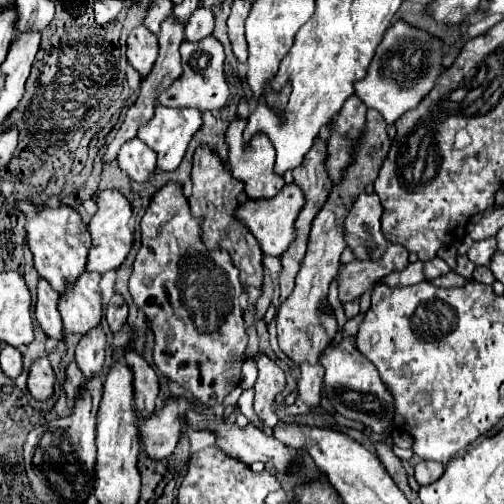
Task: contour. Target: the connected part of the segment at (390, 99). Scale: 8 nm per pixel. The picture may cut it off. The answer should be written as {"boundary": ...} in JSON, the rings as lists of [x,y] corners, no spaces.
{"boundary":[[[395,22],[385,32],[383,42],[377,46],[365,80],[355,84],[355,94],[365,102],[367,108],[379,110],[387,124],[395,122],[399,116],[421,102],[421,98],[433,88],[437,76],[443,72],[441,48],[443,42],[431,34],[411,28],[405,22]]]}

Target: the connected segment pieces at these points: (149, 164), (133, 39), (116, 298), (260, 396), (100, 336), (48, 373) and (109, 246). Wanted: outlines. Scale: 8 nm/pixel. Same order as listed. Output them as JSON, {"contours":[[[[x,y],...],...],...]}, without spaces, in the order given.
{"contours":[[[[139,138],[125,142],[117,156],[119,168],[135,182],[147,182],[157,172],[157,154]]],[[[139,26],[129,34],[127,60],[141,78],[147,78],[153,70],[153,64],[157,60],[157,36],[153,36],[145,26]]],[[[121,294],[111,296],[111,300],[107,302],[107,308],[105,308],[105,318],[111,326],[111,332],[119,332],[123,328],[123,324],[127,322],[127,304]]],[[[257,354],[255,356],[257,368],[259,368],[259,378],[255,384],[255,414],[259,416],[259,420],[265,426],[275,426],[279,420],[271,410],[271,404],[275,402],[275,394],[279,394],[285,386],[285,376],[281,372],[281,368],[275,364],[275,360],[271,360],[265,354]]],[[[101,328],[89,330],[75,350],[75,360],[79,370],[83,372],[85,380],[95,378],[95,374],[103,374],[105,362],[105,334]]],[[[39,358],[33,362],[31,372],[29,372],[29,382],[27,388],[35,400],[49,400],[53,396],[53,386],[55,386],[55,374],[47,358]]],[[[103,190],[97,196],[97,212],[89,222],[89,232],[91,232],[91,250],[87,256],[87,272],[97,272],[105,274],[109,270],[117,270],[123,260],[127,258],[131,246],[133,246],[133,232],[129,228],[131,220],[131,204],[127,196],[119,190]]]]}

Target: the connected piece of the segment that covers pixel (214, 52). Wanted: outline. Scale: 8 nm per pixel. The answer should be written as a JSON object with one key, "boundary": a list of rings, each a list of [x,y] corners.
{"boundary":[[[207,36],[201,42],[187,42],[183,40],[181,44],[181,62],[183,62],[183,76],[175,80],[161,96],[159,104],[163,106],[173,106],[173,108],[183,108],[183,106],[193,106],[199,108],[201,112],[205,110],[219,110],[227,104],[231,90],[225,80],[225,52],[223,46],[217,38]]]}

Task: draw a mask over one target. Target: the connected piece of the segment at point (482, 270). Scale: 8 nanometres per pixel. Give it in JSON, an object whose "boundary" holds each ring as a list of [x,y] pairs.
{"boundary":[[[477,266],[475,268],[475,272],[473,272],[473,280],[477,280],[477,282],[481,282],[481,284],[493,284],[495,282],[495,276],[491,274],[491,270],[487,268],[487,266]]]}

